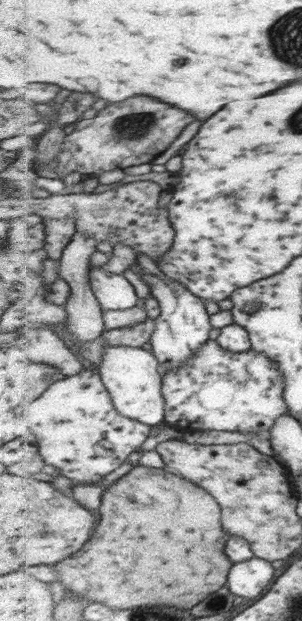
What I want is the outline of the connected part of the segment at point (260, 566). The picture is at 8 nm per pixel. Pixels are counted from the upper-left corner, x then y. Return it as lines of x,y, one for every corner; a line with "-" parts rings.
254,557
251,561
236,564
234,573
230,573
230,589
240,595
254,599
264,595
266,589
276,579
276,567
266,559

